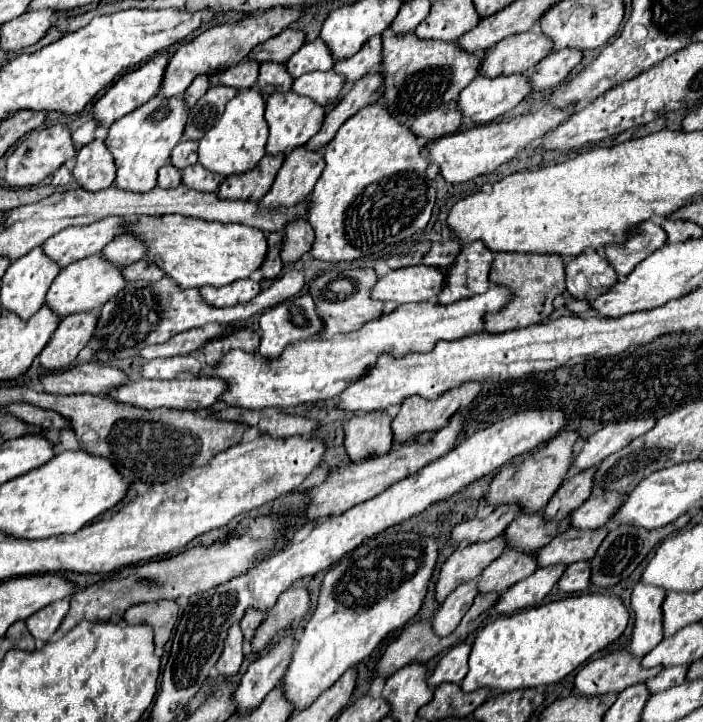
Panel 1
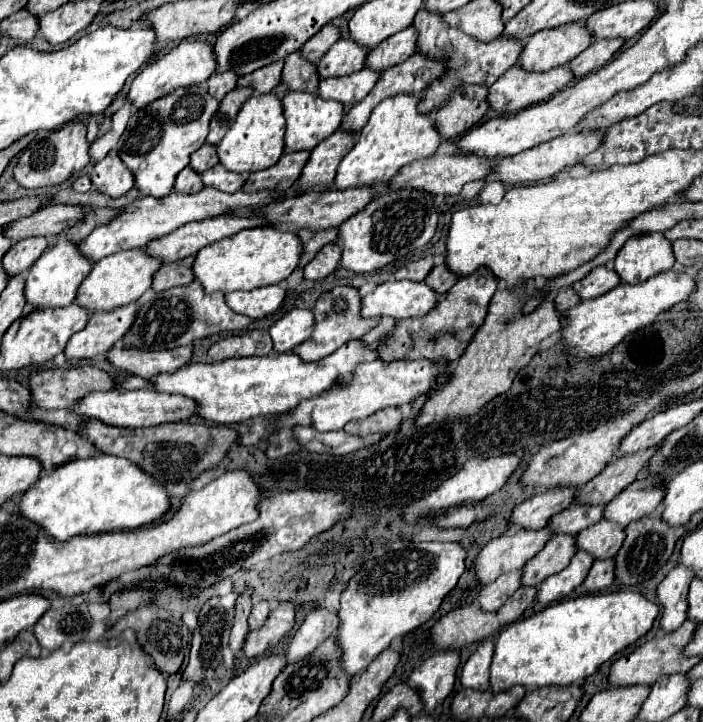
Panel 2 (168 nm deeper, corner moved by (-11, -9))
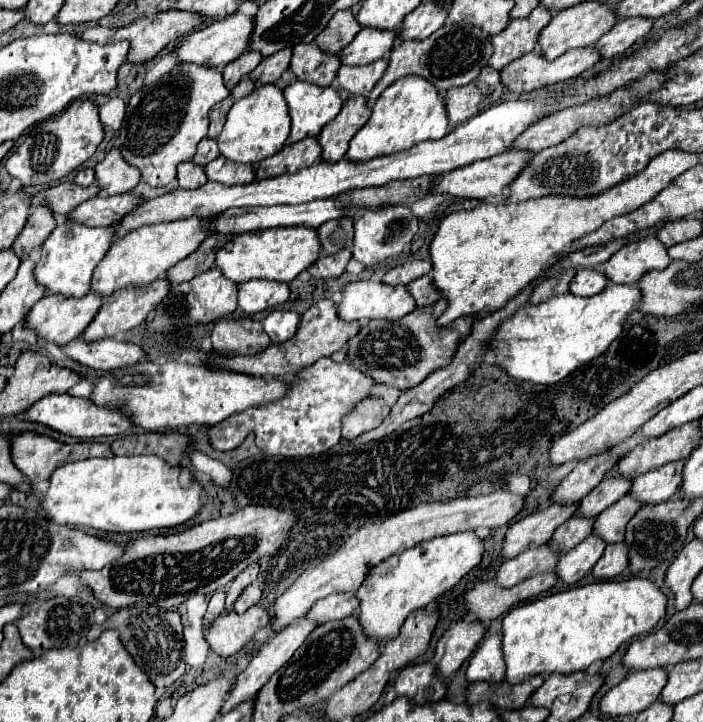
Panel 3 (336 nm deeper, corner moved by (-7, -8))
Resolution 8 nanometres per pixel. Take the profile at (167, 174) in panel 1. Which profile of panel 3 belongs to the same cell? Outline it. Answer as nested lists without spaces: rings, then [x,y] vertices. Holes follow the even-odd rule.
[[[180,162],[178,166],[178,184],[180,188],[200,188],[208,182],[202,166],[194,162]]]

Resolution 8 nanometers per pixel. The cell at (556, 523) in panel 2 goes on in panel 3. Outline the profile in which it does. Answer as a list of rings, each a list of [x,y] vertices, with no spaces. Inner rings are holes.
[[[608,474],[608,478],[604,478],[604,482],[600,482],[592,492],[588,492],[580,500],[578,514],[598,516],[602,510],[606,510],[608,506],[612,506],[622,496],[626,496],[630,492],[630,488],[632,488],[632,480],[628,480],[624,476],[616,478],[616,476]]]

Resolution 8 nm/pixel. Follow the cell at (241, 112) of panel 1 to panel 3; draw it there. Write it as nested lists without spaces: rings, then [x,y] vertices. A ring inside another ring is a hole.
[[[274,84],[258,86],[252,94],[236,100],[236,104],[228,112],[228,120],[224,124],[222,134],[218,136],[220,154],[232,162],[240,164],[258,164],[260,160],[274,156],[290,134],[290,116],[284,94]]]

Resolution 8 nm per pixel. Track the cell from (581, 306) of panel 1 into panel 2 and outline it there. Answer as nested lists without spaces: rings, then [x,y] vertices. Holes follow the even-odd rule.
[[[564,287],[564,289],[560,289],[558,293],[556,293],[556,297],[554,297],[554,301],[556,301],[556,307],[558,307],[558,311],[564,315],[564,311],[568,311],[568,309],[572,309],[572,307],[576,307],[582,299],[572,291],[572,287]]]

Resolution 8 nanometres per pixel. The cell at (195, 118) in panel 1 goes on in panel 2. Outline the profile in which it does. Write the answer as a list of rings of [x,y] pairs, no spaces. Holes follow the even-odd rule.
[[[236,87],[234,91],[230,91],[222,101],[220,107],[216,111],[216,115],[210,121],[210,133],[206,137],[206,143],[210,145],[218,145],[222,141],[222,137],[228,133],[228,129],[232,127],[242,103],[252,95],[254,91],[250,87]]]

